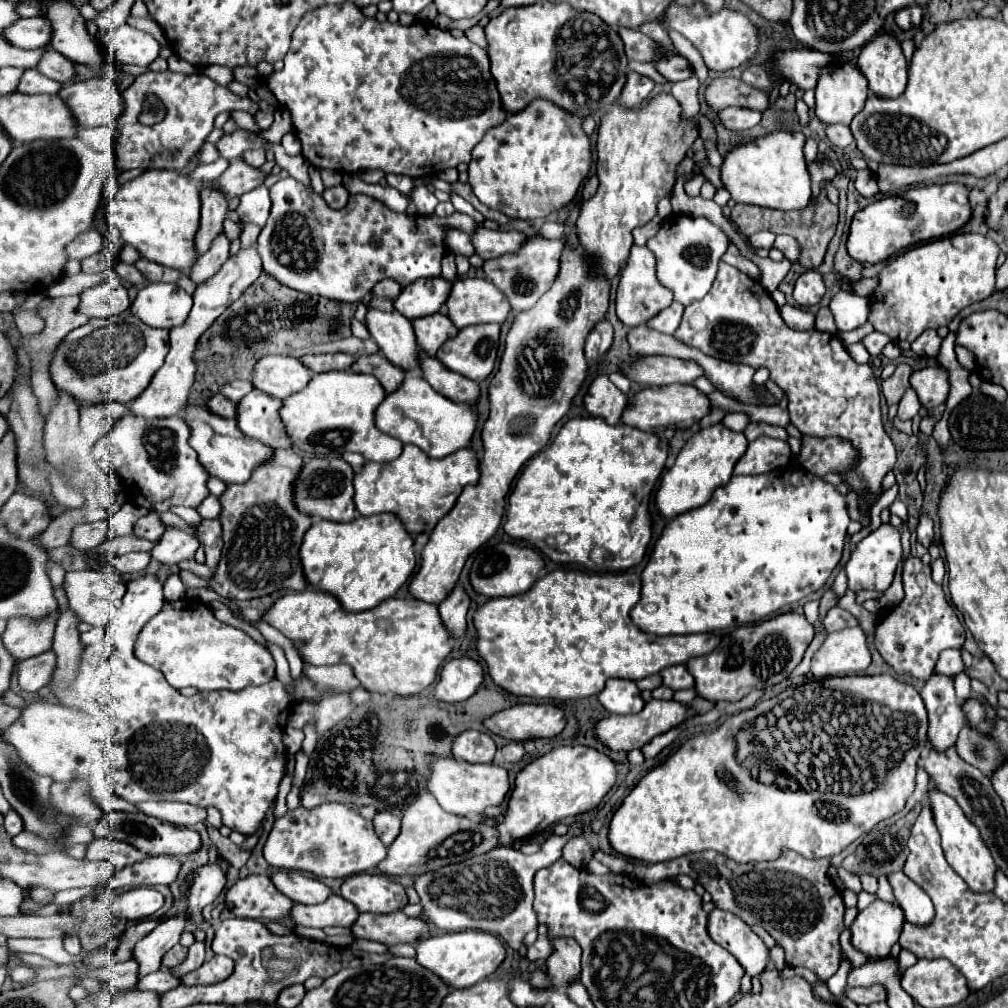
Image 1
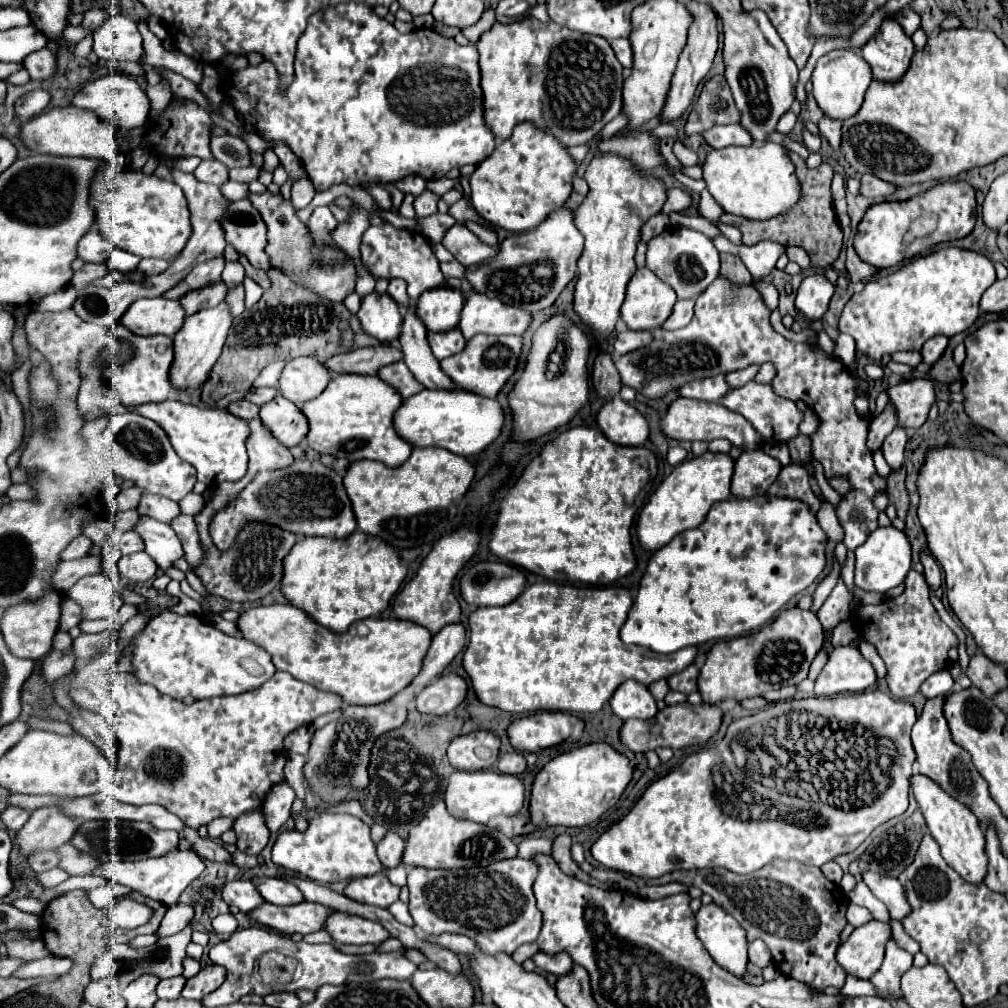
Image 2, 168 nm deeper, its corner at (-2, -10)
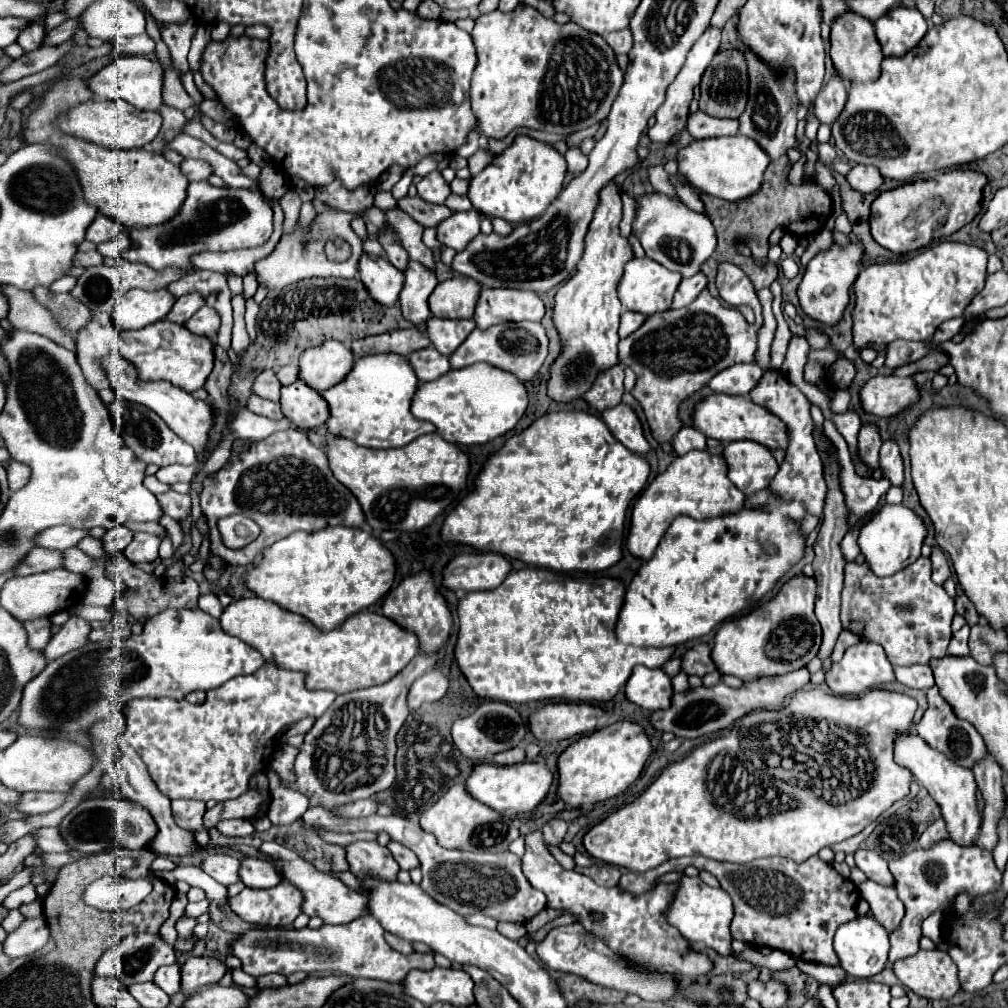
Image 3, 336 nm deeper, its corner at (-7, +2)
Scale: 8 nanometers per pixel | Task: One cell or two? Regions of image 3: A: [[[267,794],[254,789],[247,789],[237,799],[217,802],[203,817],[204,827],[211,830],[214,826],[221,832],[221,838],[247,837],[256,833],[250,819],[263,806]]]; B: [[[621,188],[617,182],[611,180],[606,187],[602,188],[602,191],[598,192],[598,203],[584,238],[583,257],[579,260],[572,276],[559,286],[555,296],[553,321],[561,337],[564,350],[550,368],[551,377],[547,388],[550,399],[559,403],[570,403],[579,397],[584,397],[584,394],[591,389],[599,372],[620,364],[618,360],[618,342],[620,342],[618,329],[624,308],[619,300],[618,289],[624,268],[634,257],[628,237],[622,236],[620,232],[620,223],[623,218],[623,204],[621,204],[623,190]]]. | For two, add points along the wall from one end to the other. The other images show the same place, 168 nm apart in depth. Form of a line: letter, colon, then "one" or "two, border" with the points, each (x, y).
A: two, border (249, 819), (242, 817), (225, 818), (220, 820), (216, 826)
B: one

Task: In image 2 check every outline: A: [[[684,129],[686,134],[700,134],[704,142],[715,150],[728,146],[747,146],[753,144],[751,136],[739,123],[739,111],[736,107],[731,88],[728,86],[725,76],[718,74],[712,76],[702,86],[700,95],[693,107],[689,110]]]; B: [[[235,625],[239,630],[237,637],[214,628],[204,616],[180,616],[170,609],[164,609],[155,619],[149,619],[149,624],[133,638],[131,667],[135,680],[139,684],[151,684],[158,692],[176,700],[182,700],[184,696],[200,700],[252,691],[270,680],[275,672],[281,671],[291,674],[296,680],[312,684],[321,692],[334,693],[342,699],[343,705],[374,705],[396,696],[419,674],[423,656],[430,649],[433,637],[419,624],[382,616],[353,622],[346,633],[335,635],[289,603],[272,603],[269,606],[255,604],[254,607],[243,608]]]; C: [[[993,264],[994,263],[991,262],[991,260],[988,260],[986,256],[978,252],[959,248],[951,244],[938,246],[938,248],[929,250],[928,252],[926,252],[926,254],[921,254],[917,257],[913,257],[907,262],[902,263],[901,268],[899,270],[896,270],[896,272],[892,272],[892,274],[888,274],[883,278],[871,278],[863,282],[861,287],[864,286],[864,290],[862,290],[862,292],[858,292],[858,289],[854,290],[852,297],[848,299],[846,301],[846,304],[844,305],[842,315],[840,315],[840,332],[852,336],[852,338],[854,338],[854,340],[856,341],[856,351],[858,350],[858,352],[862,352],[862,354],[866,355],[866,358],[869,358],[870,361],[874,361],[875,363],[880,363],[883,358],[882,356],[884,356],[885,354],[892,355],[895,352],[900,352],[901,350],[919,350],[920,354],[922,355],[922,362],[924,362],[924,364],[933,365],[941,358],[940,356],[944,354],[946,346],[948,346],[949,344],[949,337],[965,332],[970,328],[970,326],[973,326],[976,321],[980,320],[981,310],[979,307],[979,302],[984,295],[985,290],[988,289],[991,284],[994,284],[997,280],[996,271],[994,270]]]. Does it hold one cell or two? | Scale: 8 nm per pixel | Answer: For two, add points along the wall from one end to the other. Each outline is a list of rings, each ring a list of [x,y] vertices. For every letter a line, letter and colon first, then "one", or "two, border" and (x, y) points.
A: two, border (738, 123), (714, 125), (706, 129), (701, 135)
B: two, border (239, 636), (262, 648), (269, 655), (276, 671)
C: two, border (948, 337), (941, 333), (932, 335), (921, 345), (919, 350)

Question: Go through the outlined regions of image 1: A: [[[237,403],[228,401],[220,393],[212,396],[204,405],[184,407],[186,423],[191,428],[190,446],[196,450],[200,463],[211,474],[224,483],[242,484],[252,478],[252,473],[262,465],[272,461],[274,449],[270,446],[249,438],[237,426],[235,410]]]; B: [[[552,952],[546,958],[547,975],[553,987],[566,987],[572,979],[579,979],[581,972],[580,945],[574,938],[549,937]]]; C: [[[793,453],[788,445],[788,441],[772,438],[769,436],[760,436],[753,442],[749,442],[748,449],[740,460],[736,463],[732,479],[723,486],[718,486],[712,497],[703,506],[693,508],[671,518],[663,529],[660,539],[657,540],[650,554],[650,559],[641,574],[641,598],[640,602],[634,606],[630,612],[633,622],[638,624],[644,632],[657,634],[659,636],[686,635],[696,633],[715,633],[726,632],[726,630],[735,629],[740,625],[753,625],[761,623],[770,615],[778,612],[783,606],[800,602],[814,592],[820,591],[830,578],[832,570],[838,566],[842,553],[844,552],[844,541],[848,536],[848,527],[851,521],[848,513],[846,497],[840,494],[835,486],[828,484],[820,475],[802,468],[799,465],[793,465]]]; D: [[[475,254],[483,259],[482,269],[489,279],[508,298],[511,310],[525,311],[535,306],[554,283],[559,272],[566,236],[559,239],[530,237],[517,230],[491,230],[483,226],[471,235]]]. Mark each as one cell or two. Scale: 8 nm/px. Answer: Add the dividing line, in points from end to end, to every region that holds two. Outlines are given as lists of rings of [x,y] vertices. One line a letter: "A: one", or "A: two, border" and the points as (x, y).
A: two, border (202, 405), (216, 415), (234, 418)
B: one
C: two, border (791, 464), (761, 473), (733, 475)
D: two, border (530, 238), (515, 252), (483, 261)

